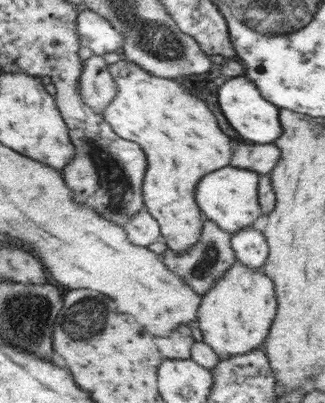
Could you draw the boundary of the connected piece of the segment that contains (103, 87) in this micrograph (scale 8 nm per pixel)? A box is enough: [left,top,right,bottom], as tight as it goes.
[80,55,114,113]

